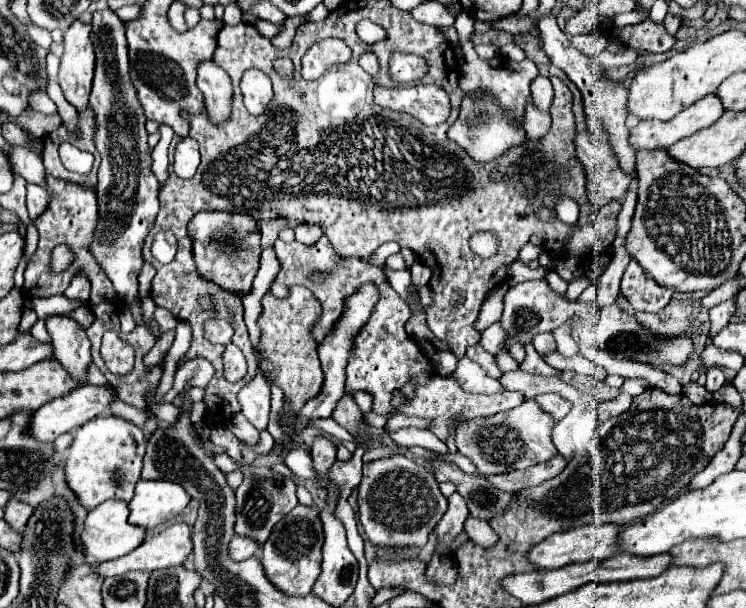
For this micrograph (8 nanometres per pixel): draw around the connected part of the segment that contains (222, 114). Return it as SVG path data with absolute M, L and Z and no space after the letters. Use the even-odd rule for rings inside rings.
M201 61L197 67L197 87L205 95L209 117L215 125L227 121L231 113L231 79L213 61Z

